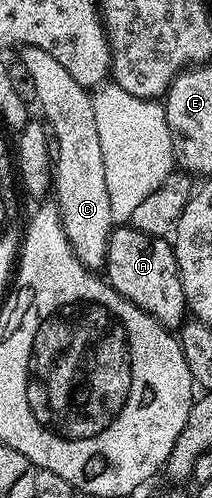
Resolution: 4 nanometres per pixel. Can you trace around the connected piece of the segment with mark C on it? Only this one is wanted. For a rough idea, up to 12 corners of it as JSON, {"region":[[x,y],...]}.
{"region":[[23,47],[54,139],[54,205],[85,268],[114,223],[92,94]]}

